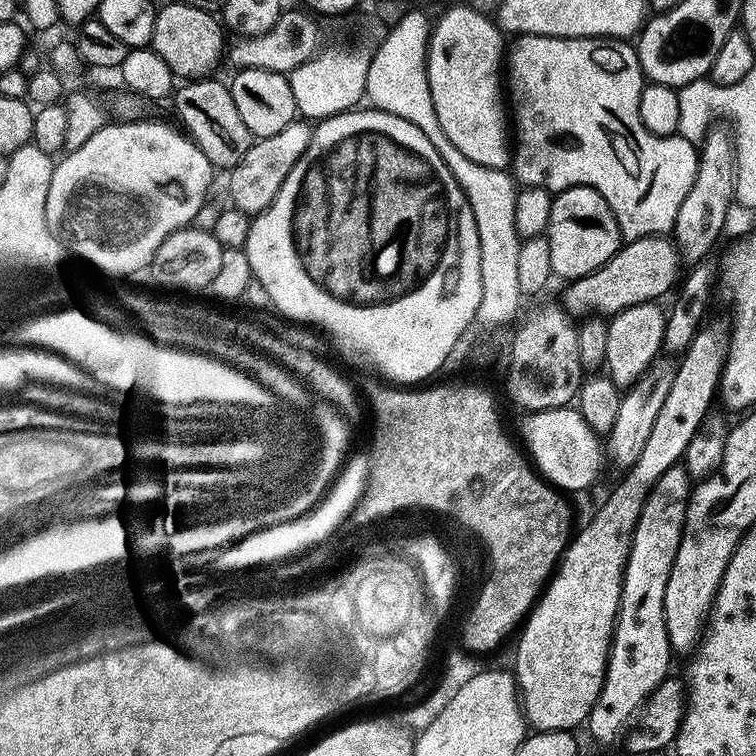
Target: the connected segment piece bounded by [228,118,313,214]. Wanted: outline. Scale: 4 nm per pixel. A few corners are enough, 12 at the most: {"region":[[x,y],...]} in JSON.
{"region":[[291,120],[253,139],[230,170],[231,203],[259,214],[310,146],[313,125]]}

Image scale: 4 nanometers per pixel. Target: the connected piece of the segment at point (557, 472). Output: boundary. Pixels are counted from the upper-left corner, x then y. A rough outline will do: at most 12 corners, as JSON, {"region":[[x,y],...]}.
{"region":[[579,410],[529,412],[518,431],[536,470],[573,494],[606,465]]}

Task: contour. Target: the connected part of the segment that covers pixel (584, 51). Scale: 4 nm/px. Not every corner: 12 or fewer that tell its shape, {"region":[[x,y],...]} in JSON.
{"region":[[519,36],[510,168],[673,231],[698,148],[642,126],[623,39]]}

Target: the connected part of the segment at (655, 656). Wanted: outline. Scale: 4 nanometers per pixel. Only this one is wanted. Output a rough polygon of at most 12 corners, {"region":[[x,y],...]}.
{"region":[[658,478],[624,567],[604,685],[586,721],[621,739],[669,679],[666,582],[694,480]]}

